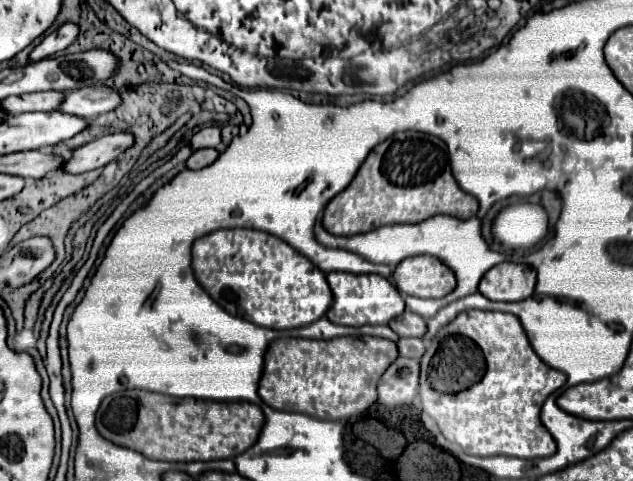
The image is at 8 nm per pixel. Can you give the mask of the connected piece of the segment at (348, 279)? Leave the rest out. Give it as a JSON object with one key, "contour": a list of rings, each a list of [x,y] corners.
{"contour":[[[332,271],[326,275],[328,285],[334,293],[334,303],[328,309],[326,317],[332,323],[338,325],[376,325],[376,323],[390,323],[394,317],[404,313],[404,299],[400,295],[400,291],[396,289],[396,285],[392,285],[388,279],[384,279],[382,275],[356,275],[356,273],[346,273],[346,271]]]}

